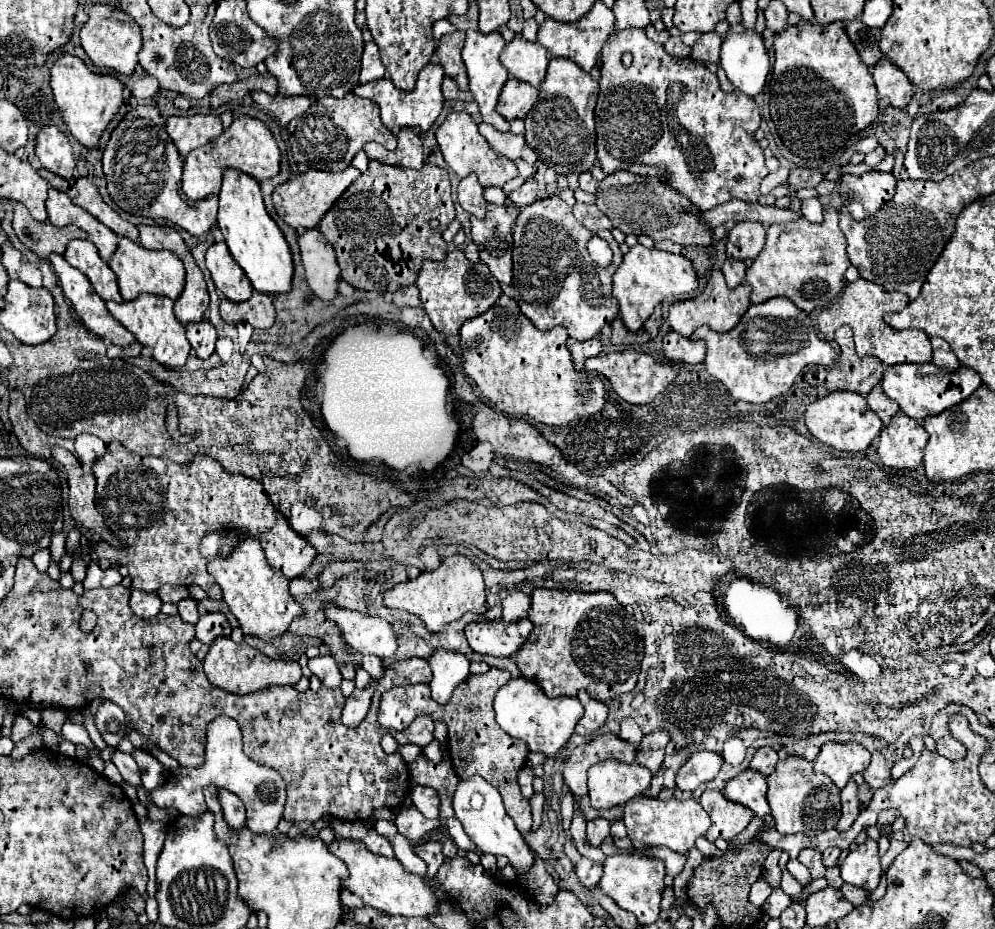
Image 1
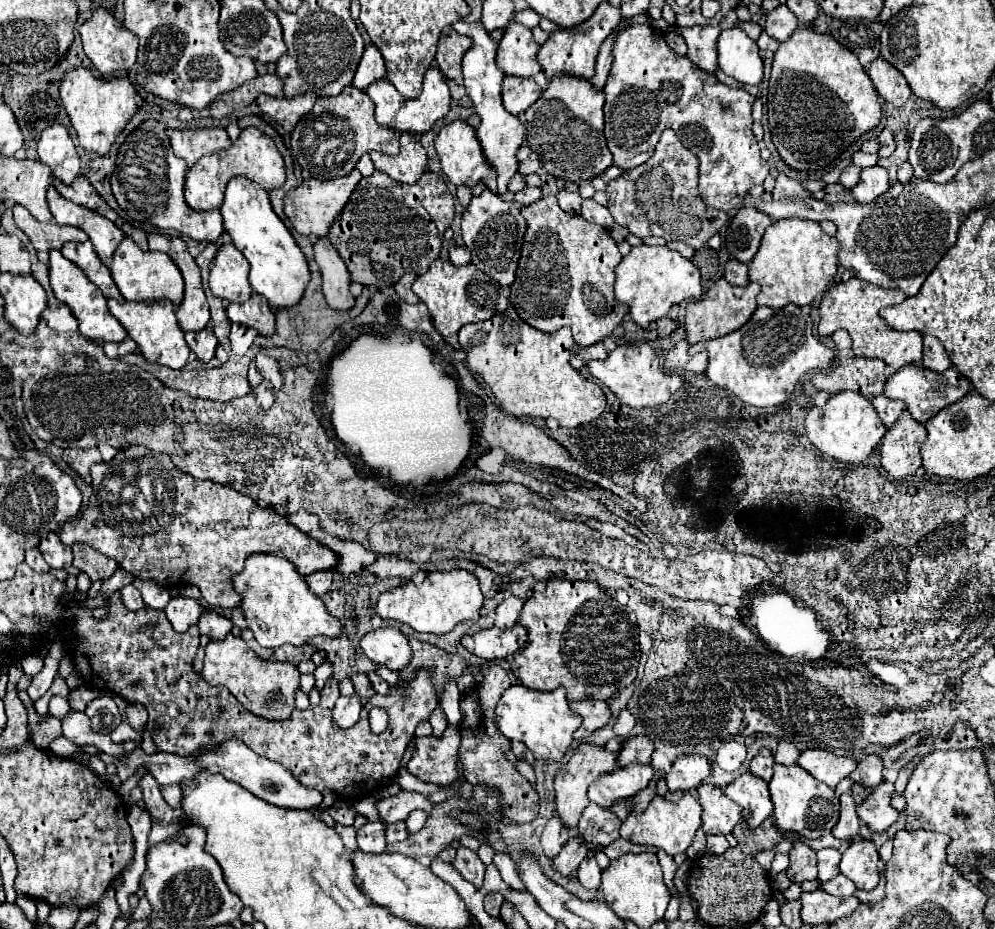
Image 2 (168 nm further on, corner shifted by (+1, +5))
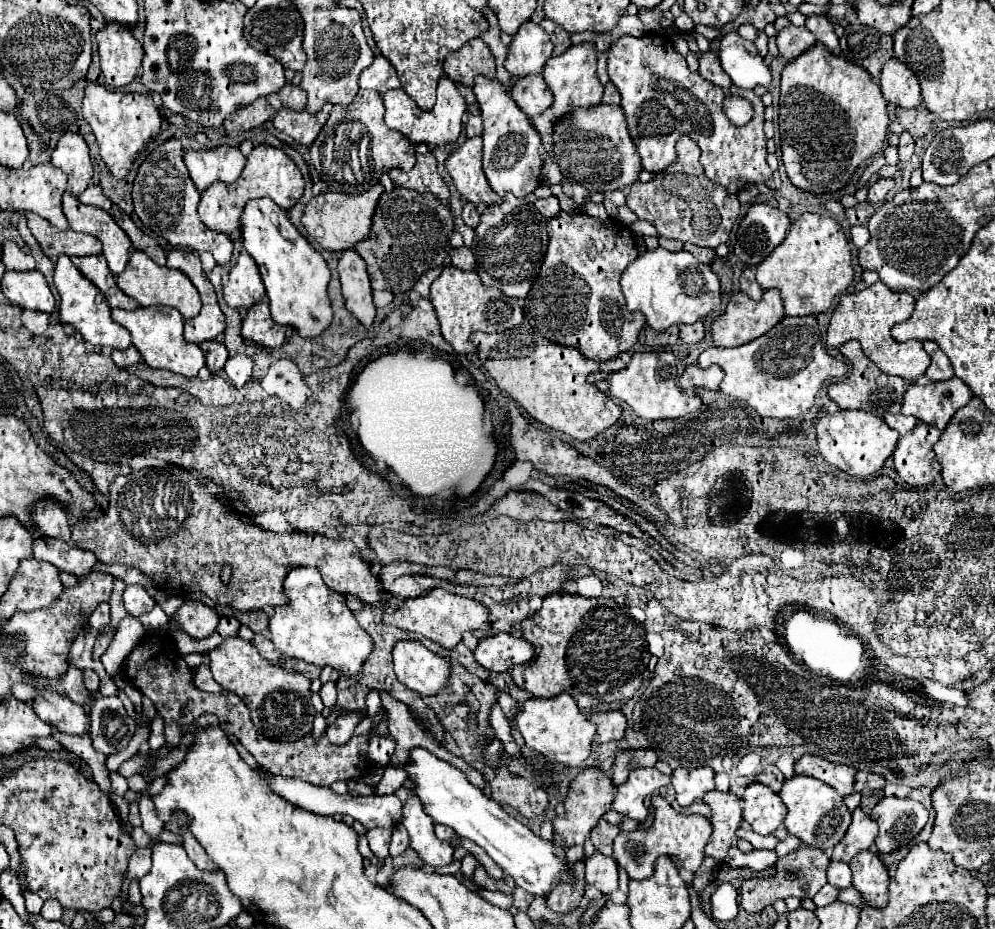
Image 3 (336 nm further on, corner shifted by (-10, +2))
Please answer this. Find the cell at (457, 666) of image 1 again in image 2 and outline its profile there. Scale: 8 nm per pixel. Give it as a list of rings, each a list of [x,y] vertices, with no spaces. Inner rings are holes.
[[[449,681],[449,685],[445,687],[445,693],[443,693],[443,699],[439,701],[441,709],[445,711],[447,715],[447,721],[451,725],[461,725],[461,707],[459,707],[459,701],[461,701],[461,693],[457,689],[457,683],[455,681]]]

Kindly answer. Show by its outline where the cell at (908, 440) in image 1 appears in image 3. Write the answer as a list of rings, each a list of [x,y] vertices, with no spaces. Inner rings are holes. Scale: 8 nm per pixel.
[[[918,422],[906,436],[900,436],[892,454],[896,474],[910,486],[928,486],[940,476],[940,464],[932,452],[932,446],[940,438],[940,430]]]

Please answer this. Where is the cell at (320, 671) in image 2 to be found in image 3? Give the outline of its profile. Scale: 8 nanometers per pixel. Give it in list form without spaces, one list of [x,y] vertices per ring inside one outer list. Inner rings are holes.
[[[332,680],[320,688],[320,698],[326,708],[332,708],[336,704],[336,684]]]

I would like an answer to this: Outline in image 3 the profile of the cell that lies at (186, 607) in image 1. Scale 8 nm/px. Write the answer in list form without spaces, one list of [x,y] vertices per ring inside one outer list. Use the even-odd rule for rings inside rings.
[[[186,600],[174,614],[174,626],[196,640],[208,638],[214,632],[218,620],[220,616],[216,610],[204,606],[200,600]]]

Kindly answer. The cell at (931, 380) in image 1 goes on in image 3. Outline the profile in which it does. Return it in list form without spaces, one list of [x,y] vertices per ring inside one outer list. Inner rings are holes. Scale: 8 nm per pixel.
[[[958,378],[944,382],[910,384],[902,400],[902,414],[912,414],[930,426],[944,430],[954,412],[966,406],[970,398],[970,388]]]

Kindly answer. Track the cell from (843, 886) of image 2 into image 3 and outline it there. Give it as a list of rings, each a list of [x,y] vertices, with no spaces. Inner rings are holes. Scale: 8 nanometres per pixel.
[[[826,884],[818,890],[818,894],[812,900],[816,902],[816,906],[826,906],[826,904],[832,904],[834,900],[838,900],[838,894],[840,894],[840,888],[836,888],[832,884]]]

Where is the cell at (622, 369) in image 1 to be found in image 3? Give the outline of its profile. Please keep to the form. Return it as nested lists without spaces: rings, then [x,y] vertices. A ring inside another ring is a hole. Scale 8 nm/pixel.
[[[664,350],[664,352],[634,352],[632,354],[632,360],[630,364],[624,368],[624,370],[618,370],[618,372],[610,372],[606,376],[610,388],[610,396],[616,398],[616,400],[622,400],[626,402],[638,416],[646,418],[646,420],[662,420],[662,418],[680,418],[680,416],[688,416],[688,414],[694,414],[700,410],[702,406],[702,396],[698,394],[688,394],[680,388],[678,380],[680,380],[680,372],[682,372],[682,366],[678,364],[678,360],[674,358],[672,352]]]

